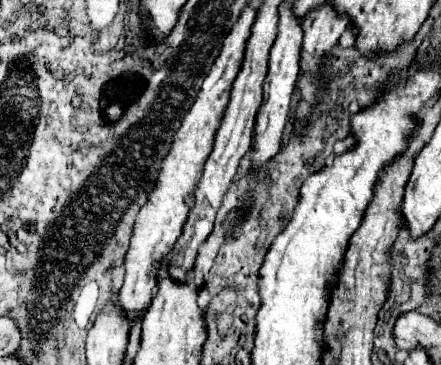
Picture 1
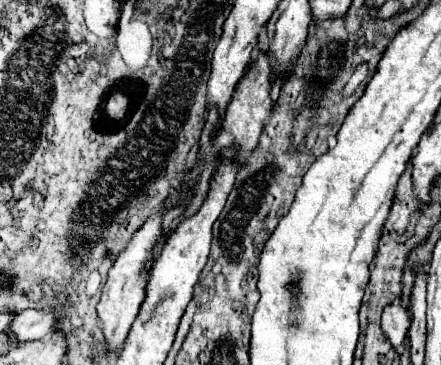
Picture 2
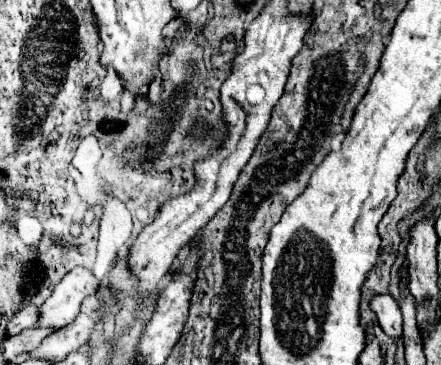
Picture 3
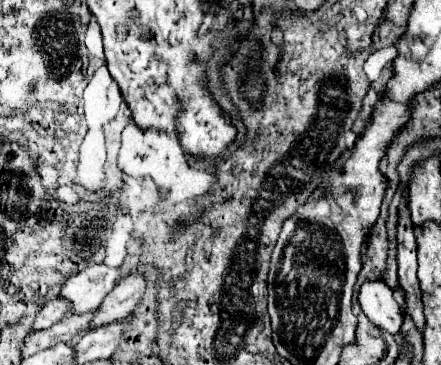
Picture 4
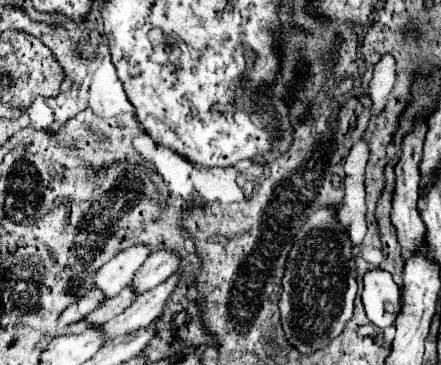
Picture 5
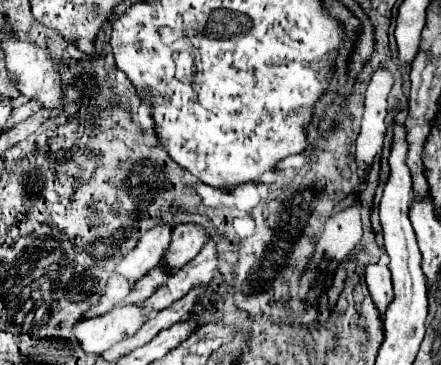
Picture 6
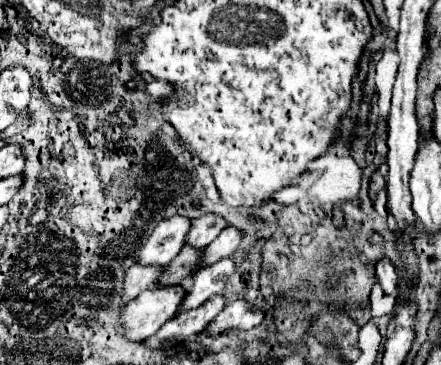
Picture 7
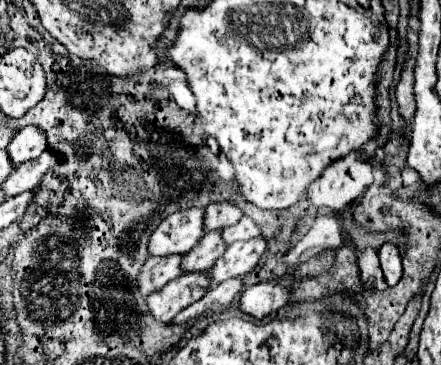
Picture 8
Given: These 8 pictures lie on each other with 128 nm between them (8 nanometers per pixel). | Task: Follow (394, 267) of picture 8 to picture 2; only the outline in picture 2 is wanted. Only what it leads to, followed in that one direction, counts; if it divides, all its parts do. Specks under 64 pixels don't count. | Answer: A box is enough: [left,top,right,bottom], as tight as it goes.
[382,304,412,346]

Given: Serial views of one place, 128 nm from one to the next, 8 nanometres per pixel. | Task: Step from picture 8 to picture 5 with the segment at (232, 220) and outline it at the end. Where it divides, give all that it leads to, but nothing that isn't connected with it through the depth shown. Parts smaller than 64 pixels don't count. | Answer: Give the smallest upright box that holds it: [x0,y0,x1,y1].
[130,250,180,296]

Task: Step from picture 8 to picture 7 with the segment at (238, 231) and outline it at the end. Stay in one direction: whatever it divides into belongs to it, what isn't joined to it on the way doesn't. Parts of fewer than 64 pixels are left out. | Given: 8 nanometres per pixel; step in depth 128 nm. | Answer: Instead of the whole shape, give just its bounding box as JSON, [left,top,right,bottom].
[196,226,242,268]

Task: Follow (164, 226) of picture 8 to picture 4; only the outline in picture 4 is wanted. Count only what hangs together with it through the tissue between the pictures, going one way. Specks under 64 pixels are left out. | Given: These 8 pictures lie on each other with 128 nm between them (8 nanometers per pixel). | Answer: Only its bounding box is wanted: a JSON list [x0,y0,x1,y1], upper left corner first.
[58,264,120,314]

